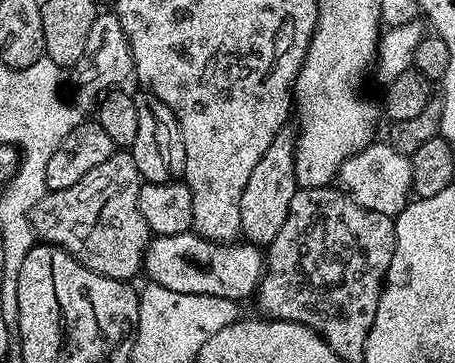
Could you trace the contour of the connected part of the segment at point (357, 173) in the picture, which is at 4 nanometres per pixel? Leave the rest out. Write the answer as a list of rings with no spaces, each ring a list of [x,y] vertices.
[[[372,142],[362,148],[357,155],[351,156],[339,167],[337,177],[342,191],[356,200],[365,210],[385,214],[392,218],[412,199],[411,191],[411,157],[401,154],[390,143]]]

